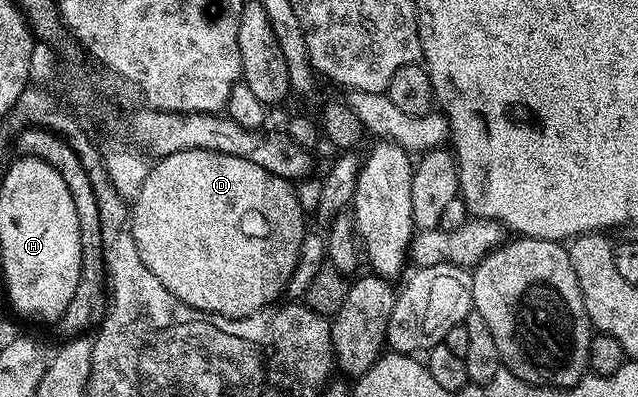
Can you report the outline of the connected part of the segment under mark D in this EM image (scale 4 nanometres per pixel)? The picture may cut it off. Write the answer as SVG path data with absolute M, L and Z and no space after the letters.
M186 149L177 151L168 157L160 157L148 168L145 175L145 183L141 183L141 191L133 198L133 204L129 209L129 231L133 235L133 243L137 243L137 251L141 254L141 263L157 275L170 293L181 303L193 307L197 311L216 313L222 317L248 317L257 311L266 309L280 300L281 294L286 290L287 281L294 273L294 267L298 262L299 248L305 236L303 229L305 214L301 203L297 203L295 185L286 177L278 177L265 167L257 167L249 159L241 159L237 155L221 155L217 151L208 149Z

